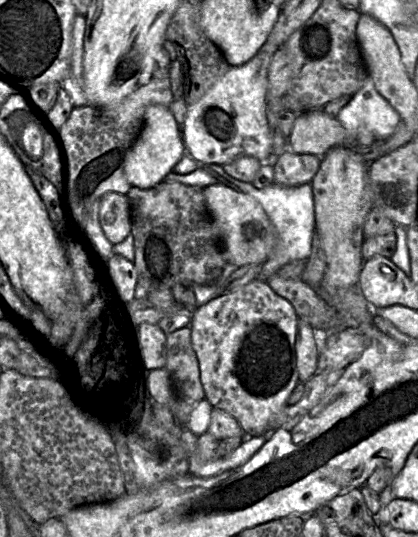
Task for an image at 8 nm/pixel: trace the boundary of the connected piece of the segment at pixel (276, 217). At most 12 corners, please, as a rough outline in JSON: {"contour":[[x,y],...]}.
{"contour":[[196,163],[219,183],[252,197],[277,242],[257,277],[309,258],[316,231],[311,184],[257,189],[221,165]]}

